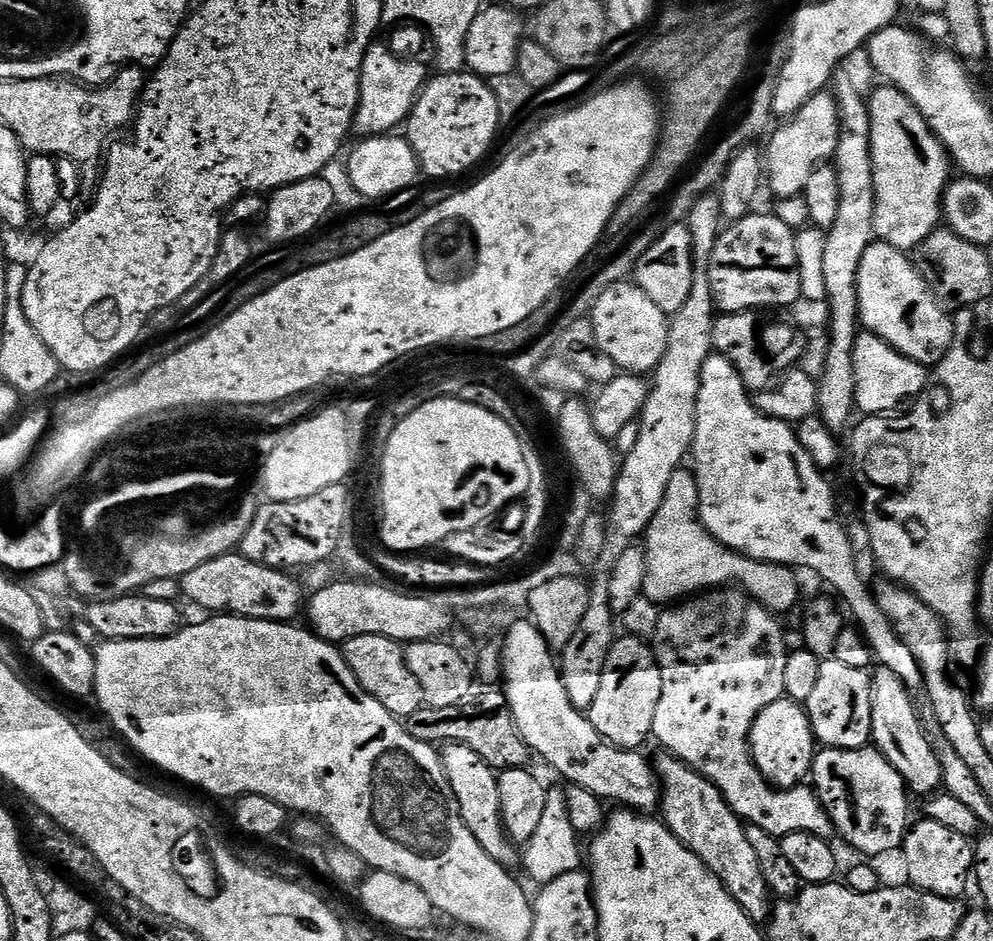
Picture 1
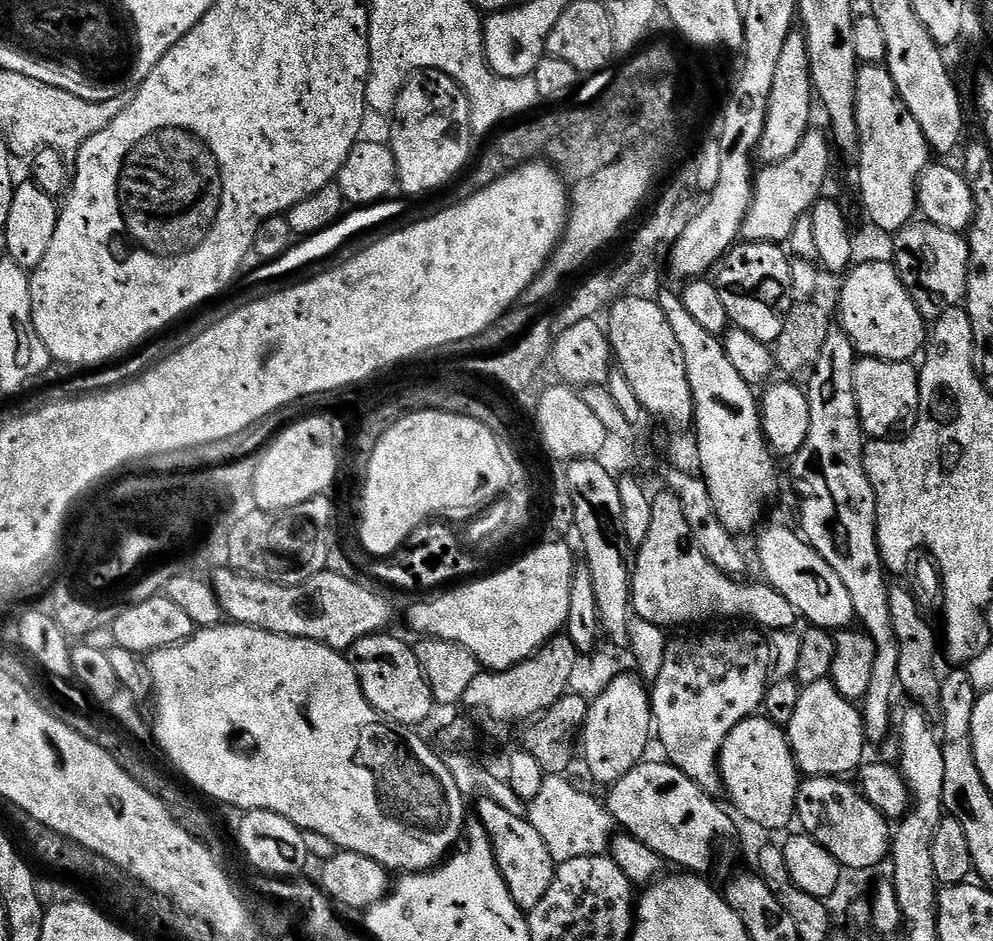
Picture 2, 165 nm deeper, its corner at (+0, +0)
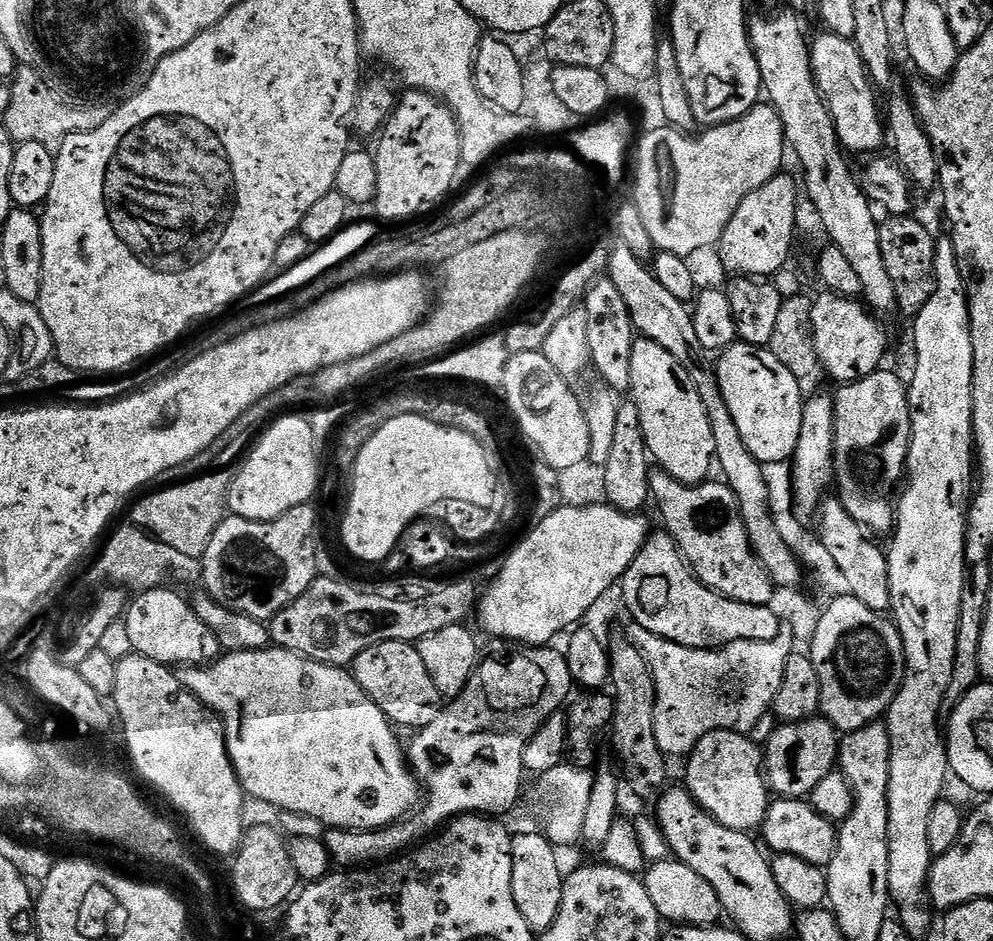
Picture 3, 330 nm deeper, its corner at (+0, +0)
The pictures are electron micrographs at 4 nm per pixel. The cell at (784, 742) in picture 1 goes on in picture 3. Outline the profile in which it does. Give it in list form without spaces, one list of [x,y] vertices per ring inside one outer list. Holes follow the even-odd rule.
[[[726,729],[707,733],[694,746],[686,762],[688,762],[688,781],[686,781],[688,791],[715,820],[722,822],[722,826],[752,834],[755,833],[755,828],[757,831],[763,825],[764,815],[768,812],[770,803],[770,789],[764,770],[761,745],[755,744],[749,735]]]

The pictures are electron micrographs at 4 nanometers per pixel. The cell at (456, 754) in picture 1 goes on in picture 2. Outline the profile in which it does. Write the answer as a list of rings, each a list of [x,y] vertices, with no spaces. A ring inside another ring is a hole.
[[[481,799],[476,805],[478,823],[486,830],[492,843],[492,853],[500,867],[502,878],[510,890],[510,898],[518,907],[530,910],[542,902],[546,890],[550,890],[550,882],[554,878],[558,864],[552,859],[550,850],[546,848],[543,838],[535,830],[528,818],[515,816],[510,811],[492,800]]]

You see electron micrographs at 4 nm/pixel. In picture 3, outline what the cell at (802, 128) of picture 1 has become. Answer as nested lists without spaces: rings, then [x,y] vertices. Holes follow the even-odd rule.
[[[781,174],[747,196],[730,218],[718,245],[722,264],[736,278],[775,277],[789,263],[795,236],[796,184],[787,174]]]

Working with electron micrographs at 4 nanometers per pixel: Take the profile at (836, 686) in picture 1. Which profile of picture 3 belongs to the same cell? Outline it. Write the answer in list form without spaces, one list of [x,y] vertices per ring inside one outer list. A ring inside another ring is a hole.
[[[823,718],[799,720],[797,724],[784,722],[763,745],[762,755],[768,787],[777,797],[808,798],[814,786],[837,767],[840,740],[836,727]]]

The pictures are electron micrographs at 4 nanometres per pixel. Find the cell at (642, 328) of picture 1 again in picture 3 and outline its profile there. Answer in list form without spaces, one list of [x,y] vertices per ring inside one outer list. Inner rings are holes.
[[[636,338],[630,378],[630,400],[638,406],[649,457],[678,482],[705,483],[709,479],[708,471],[714,468],[716,439],[706,406],[702,406],[702,398],[698,398],[698,390],[694,382],[690,382],[690,374],[686,374],[682,362],[678,362],[670,350],[662,350],[658,342]]]

